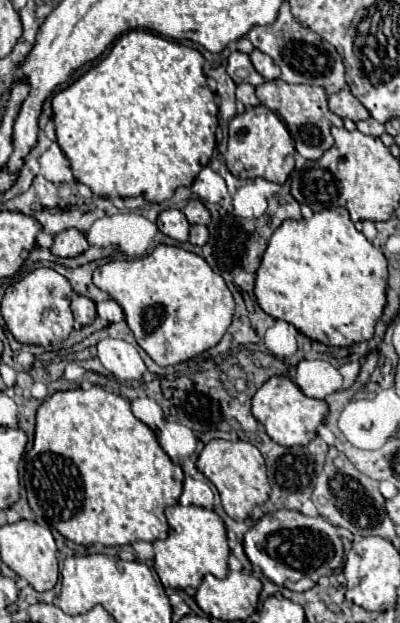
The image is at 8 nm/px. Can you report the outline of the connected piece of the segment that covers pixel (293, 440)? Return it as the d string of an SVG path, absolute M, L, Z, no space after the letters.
M269 377L253 395L251 403L253 417L265 427L267 435L285 447L307 445L315 435L319 423L323 423L327 415L327 403L319 399L309 399L303 391L287 377Z

